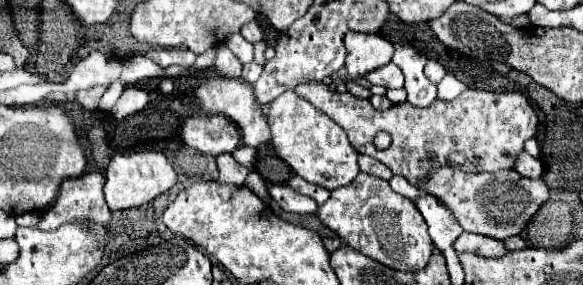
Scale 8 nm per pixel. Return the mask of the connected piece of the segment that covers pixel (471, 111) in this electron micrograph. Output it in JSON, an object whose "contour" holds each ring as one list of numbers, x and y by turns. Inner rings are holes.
{"contour":[[320,81,302,83,294,91,336,121,346,131,352,147,358,153,382,161,388,169,392,169,394,175,406,177,412,185,416,185,416,181,420,181,434,165,450,165,472,173,512,169,516,155,524,149,524,141,532,139,538,127,538,117,522,93,490,93,468,89,452,101,436,99,426,109,400,103,388,111,378,111,368,99,330,91],[378,131,388,131,392,135,390,149,378,151,374,147,372,139]]}

